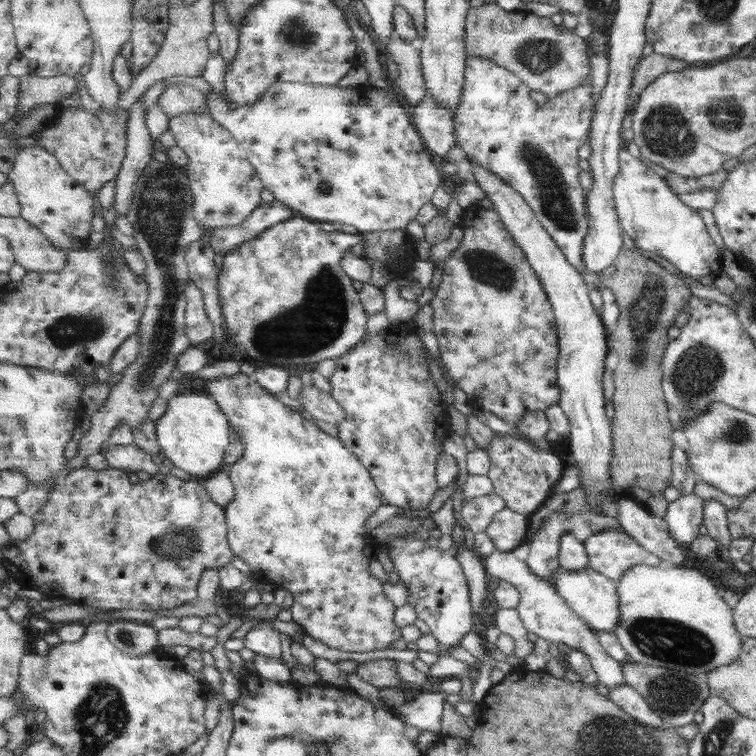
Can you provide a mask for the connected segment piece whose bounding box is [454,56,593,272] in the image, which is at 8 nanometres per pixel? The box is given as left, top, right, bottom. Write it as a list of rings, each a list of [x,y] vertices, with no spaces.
[[[469,56],[466,68],[466,81],[459,108],[454,116],[455,137],[458,147],[477,165],[493,171],[505,183],[509,183],[523,195],[523,201],[533,212],[543,230],[551,237],[557,248],[565,255],[575,270],[583,270],[582,240],[587,232],[586,196],[579,185],[577,148],[588,140],[588,130],[592,117],[591,82],[583,81],[580,87],[566,90],[539,105],[531,98],[530,86],[525,86],[514,72],[499,66],[482,56]]]

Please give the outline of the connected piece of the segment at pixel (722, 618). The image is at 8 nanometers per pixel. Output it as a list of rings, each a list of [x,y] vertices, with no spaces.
[[[661,564],[635,565],[616,580],[619,623],[612,634],[627,654],[628,662],[703,675],[713,668],[733,664],[741,652],[741,635],[735,631],[732,608],[717,595],[713,582],[699,571]]]

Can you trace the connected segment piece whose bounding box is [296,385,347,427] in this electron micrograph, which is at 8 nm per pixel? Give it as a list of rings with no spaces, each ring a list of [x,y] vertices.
[[[314,385],[303,387],[296,400],[311,414],[313,420],[337,427],[347,420],[346,410],[332,397],[332,393],[319,390]]]

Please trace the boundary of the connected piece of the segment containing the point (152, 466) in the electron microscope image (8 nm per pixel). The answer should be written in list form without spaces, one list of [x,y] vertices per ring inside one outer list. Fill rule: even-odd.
[[[110,445],[104,452],[111,467],[129,472],[146,472],[150,476],[159,473],[159,463],[137,445]]]

